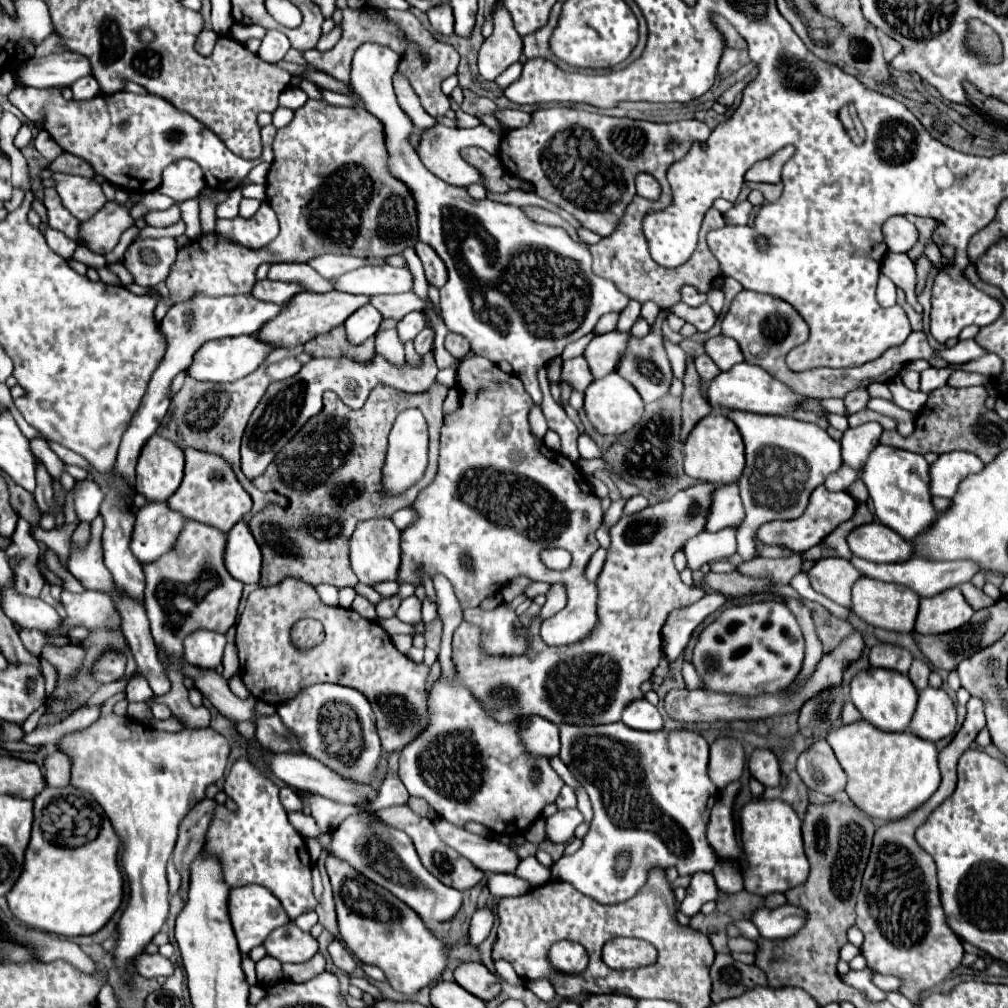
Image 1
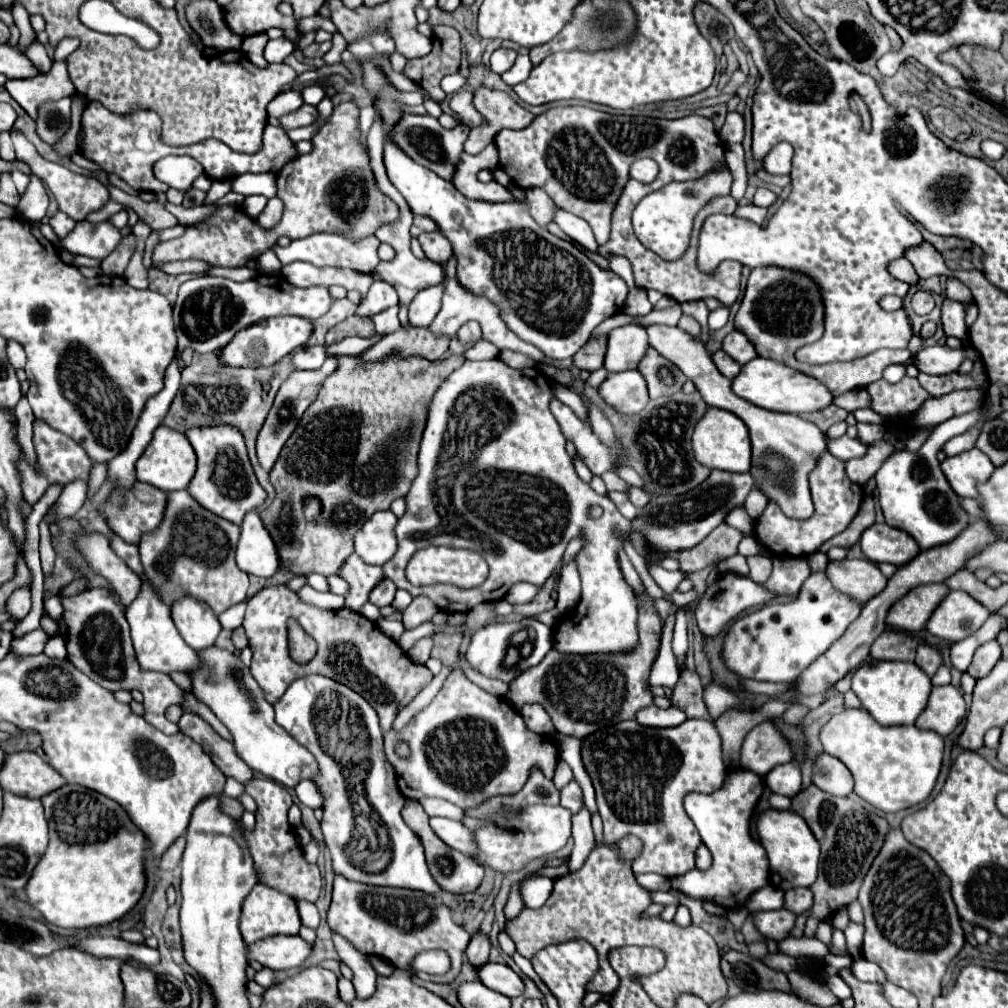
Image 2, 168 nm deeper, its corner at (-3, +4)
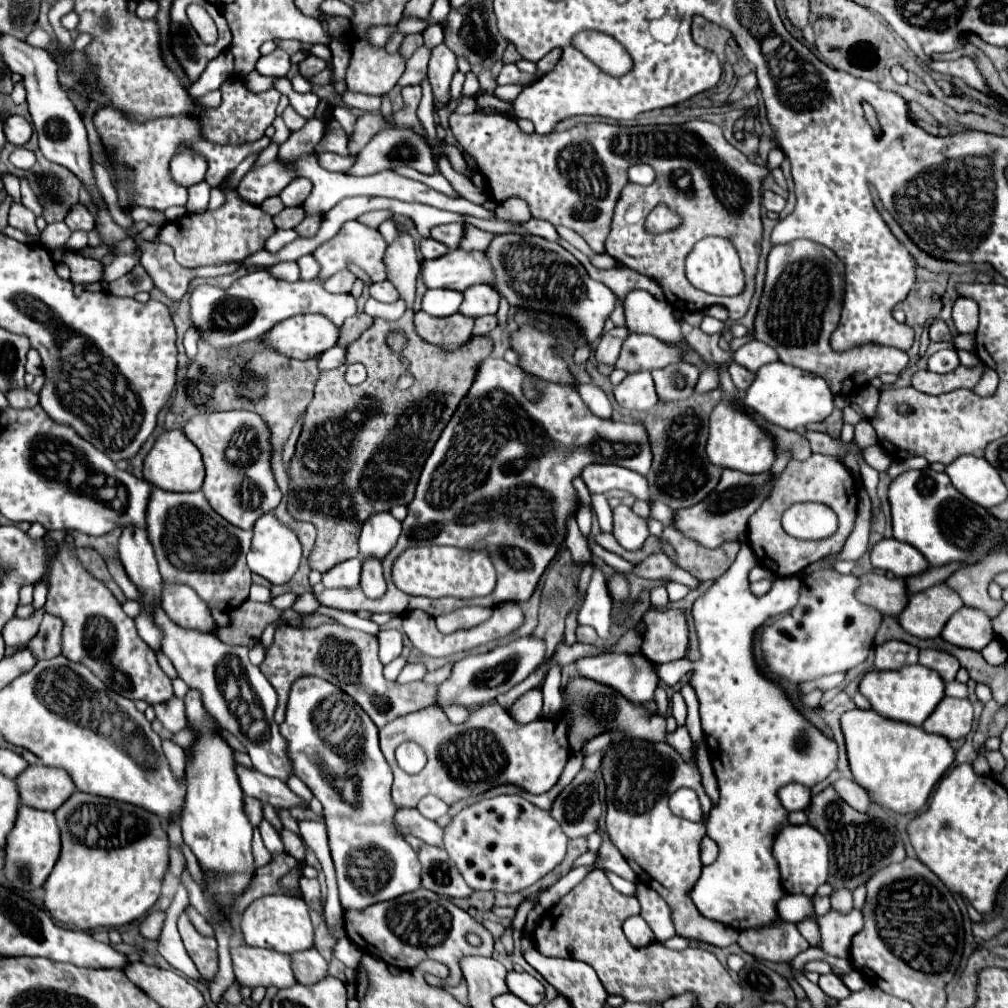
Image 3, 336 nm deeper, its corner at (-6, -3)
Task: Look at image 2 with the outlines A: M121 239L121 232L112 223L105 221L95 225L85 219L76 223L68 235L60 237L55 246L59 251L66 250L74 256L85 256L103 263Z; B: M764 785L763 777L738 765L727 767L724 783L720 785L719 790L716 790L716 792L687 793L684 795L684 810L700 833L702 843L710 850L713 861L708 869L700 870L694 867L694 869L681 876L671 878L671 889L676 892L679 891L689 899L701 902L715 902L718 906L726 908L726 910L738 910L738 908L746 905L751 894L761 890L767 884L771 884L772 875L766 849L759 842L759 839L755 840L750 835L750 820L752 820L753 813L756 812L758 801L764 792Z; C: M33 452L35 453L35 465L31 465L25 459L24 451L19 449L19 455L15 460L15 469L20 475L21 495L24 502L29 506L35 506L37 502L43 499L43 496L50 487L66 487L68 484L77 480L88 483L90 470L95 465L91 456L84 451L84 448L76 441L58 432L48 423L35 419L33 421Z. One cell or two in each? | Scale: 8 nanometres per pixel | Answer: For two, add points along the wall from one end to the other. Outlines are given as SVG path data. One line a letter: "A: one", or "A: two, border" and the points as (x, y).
A: one
B: one
C: one

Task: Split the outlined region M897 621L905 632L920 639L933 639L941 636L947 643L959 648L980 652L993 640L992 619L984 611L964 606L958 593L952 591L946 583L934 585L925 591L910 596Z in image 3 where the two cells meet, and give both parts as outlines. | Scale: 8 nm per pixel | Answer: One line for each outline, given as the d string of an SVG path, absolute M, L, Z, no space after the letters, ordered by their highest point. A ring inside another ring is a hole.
M940 583L910 596L903 611L896 616L905 632L920 639L933 639L941 635L947 620L961 607L964 604L958 593L946 583Z
M964 606L947 620L940 636L951 645L980 652L993 635L992 619L984 611Z

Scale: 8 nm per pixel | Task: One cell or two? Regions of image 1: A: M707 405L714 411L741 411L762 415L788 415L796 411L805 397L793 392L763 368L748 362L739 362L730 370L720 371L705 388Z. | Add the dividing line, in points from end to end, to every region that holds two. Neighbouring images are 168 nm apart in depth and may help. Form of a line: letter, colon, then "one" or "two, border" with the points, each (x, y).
A: one

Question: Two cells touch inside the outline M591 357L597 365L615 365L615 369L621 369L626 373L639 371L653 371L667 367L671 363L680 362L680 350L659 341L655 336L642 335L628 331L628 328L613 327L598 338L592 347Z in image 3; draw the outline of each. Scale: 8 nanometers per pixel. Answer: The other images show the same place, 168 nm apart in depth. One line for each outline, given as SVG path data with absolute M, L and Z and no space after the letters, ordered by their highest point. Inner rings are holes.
M613 327L598 338L592 347L591 357L597 365L615 365L625 338L630 335L628 328Z
M630 332L621 346L615 369L626 373L653 371L680 362L680 350L659 341L655 336Z

